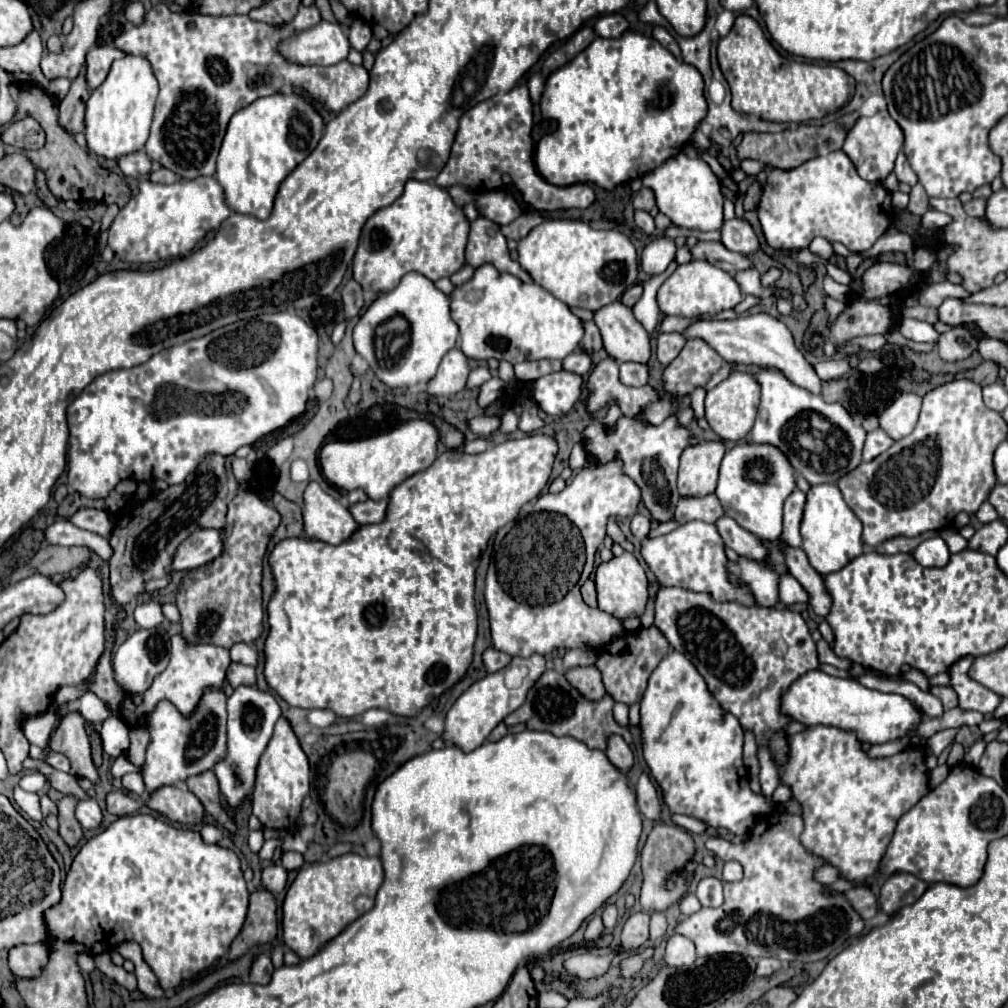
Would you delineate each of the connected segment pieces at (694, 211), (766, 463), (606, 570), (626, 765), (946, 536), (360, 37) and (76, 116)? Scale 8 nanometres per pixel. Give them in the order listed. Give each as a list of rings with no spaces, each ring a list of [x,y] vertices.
[[[683,152],[669,158],[653,172],[643,176],[643,186],[651,188],[657,198],[657,208],[671,218],[675,226],[687,230],[711,232],[723,226],[723,194],[713,170],[701,158],[689,158]]]
[[[741,444],[733,446],[721,460],[719,482],[715,496],[719,498],[723,512],[731,516],[741,528],[749,530],[751,534],[779,542],[781,536],[781,516],[783,516],[783,502],[795,490],[795,476],[793,466],[789,464],[787,456],[769,444]]]
[[[623,552],[621,556],[613,556],[609,562],[601,562],[595,568],[595,588],[599,610],[615,616],[617,620],[629,616],[641,616],[647,604],[647,576],[639,560],[631,552]]]
[[[611,736],[609,738],[609,746],[607,746],[605,754],[607,754],[609,762],[617,770],[621,770],[623,774],[627,774],[631,770],[631,766],[633,766],[633,752],[631,752],[631,748],[625,744],[625,740],[621,736]]]
[[[947,528],[947,530],[939,530],[939,536],[947,542],[947,548],[951,554],[957,554],[961,550],[967,548],[967,540],[955,530],[955,528]]]
[[[353,18],[351,26],[349,26],[349,42],[355,50],[365,52],[367,44],[371,40],[371,28],[367,26],[367,22],[363,22],[361,18]]]
[[[81,72],[73,82],[69,94],[59,104],[59,126],[67,134],[75,136],[85,130],[85,104],[89,98],[89,88],[85,82],[85,72]]]

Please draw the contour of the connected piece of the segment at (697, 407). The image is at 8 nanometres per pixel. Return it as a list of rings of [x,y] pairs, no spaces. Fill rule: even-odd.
[[[697,388],[693,394],[691,394],[691,406],[693,406],[693,414],[697,420],[701,420],[705,414],[703,414],[703,400],[705,400],[705,390],[703,388]]]

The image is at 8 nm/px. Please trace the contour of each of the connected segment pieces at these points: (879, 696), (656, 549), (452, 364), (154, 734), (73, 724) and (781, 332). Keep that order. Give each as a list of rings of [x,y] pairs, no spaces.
[[[811,670],[799,676],[783,694],[781,694],[781,714],[789,716],[795,722],[805,726],[825,724],[837,726],[841,730],[851,730],[861,742],[883,744],[897,740],[921,724],[921,710],[899,694],[885,694],[869,690],[855,680],[845,680],[829,676],[821,670]]]
[[[693,520],[665,536],[651,538],[651,540],[645,538],[641,542],[641,556],[661,586],[679,586],[693,592],[707,592],[719,602],[737,600],[745,606],[755,602],[747,586],[737,586],[729,580],[725,570],[725,562],[727,562],[725,546],[713,524]]]
[[[453,348],[443,356],[443,360],[439,364],[439,370],[429,380],[425,392],[429,396],[457,394],[459,390],[465,388],[467,376],[469,376],[469,360],[465,358],[465,354],[459,348]]]
[[[205,690],[203,698],[199,700],[199,706],[189,716],[179,714],[179,710],[163,700],[147,714],[147,730],[151,734],[151,742],[147,746],[147,760],[141,768],[147,792],[155,792],[161,786],[167,784],[179,784],[185,782],[185,778],[193,774],[201,774],[205,770],[211,770],[215,762],[225,758],[225,744],[227,744],[227,710],[225,710],[227,696],[215,694],[215,690]]]
[[[67,712],[59,716],[51,734],[51,750],[61,752],[71,762],[73,776],[85,776],[93,784],[99,780],[97,768],[91,762],[91,748],[85,734],[85,720],[79,712]]]
[[[755,314],[755,316],[739,316],[735,320],[711,320],[711,322],[695,322],[687,328],[685,338],[703,338],[711,348],[715,348],[725,362],[735,364],[755,364],[765,368],[779,370],[789,382],[799,388],[805,388],[813,394],[821,394],[821,378],[817,376],[815,368],[805,360],[805,356],[797,350],[789,328],[769,316],[769,314]]]

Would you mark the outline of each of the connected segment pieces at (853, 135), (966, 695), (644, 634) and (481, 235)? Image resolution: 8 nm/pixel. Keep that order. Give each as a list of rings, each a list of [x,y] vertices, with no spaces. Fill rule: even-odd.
[[[883,110],[869,118],[861,116],[859,122],[855,122],[855,126],[849,130],[847,140],[841,150],[851,158],[851,162],[855,164],[855,168],[863,180],[881,182],[893,170],[893,164],[895,164],[895,158],[897,158],[901,146],[903,146],[903,132],[899,128],[899,124],[889,116],[889,112]]]
[[[967,656],[949,668],[949,680],[951,680],[951,688],[959,696],[959,708],[975,710],[981,714],[993,714],[995,708],[1001,704],[1001,696],[985,688],[983,684],[975,682],[973,678],[969,678],[971,664],[973,664],[973,656]]]
[[[657,626],[639,628],[637,632],[615,636],[609,644],[597,650],[595,668],[601,672],[607,694],[611,694],[615,702],[631,706],[643,698],[651,672],[655,670],[655,666],[659,666],[659,662],[667,656],[667,652],[669,652],[669,642],[667,638],[663,638],[663,634],[659,634]]]
[[[477,218],[471,224],[465,262],[473,268],[493,262],[499,272],[509,272],[523,282],[533,282],[533,278],[519,266],[519,262],[509,258],[505,236],[499,232],[499,226],[487,218]]]

